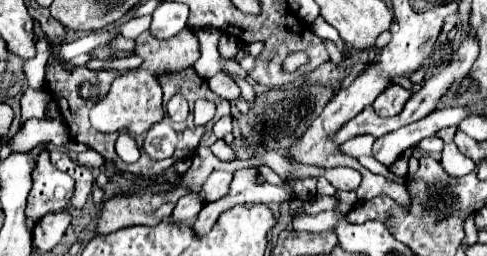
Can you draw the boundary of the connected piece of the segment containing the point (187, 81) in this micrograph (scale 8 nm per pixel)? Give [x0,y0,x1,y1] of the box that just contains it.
[160,68,230,114]

